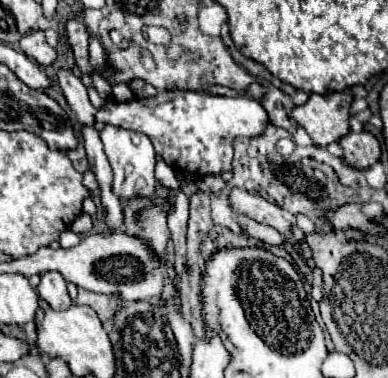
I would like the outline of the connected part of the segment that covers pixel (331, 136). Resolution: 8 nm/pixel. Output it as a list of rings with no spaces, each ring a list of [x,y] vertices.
[[[351,91],[329,95],[313,93],[309,101],[301,107],[295,107],[289,117],[309,133],[313,145],[327,147],[349,133],[351,101]]]

